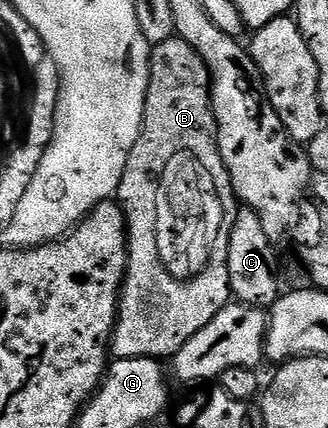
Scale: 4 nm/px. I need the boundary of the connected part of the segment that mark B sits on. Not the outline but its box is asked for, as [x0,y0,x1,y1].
[110,37,232,360]

